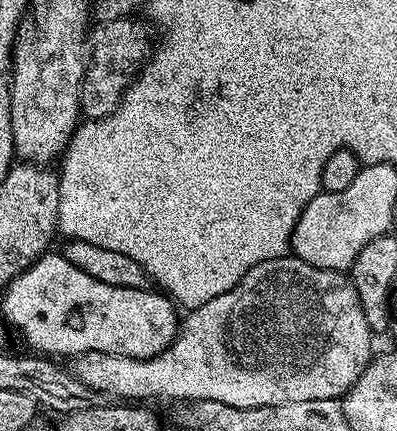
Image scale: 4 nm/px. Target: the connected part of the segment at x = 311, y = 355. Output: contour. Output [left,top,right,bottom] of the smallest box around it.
[71,255,374,408]

